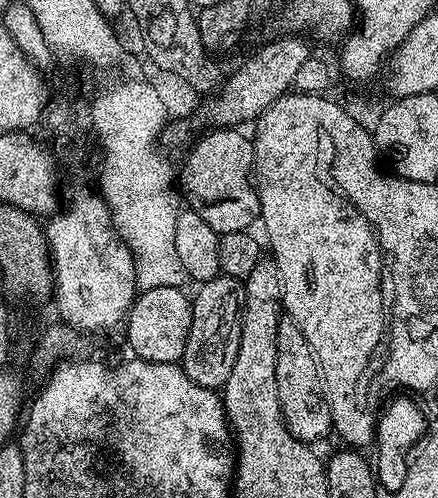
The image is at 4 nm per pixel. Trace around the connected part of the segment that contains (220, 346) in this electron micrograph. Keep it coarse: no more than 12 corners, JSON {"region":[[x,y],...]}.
{"region":[[220,274],[191,300],[181,367],[219,390],[237,358],[243,281]]}

